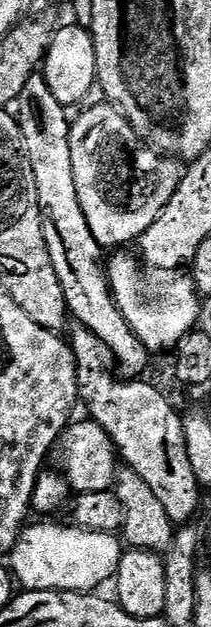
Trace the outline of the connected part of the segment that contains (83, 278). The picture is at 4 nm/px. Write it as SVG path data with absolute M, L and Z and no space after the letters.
M42 74L31 76L29 82L25 82L17 101L18 108L19 129L33 162L33 178L37 178L37 198L41 206L45 242L53 270L57 270L57 278L65 294L68 313L74 319L76 316L82 327L109 346L118 371L124 377L142 377L147 363L153 360L152 353L147 351L141 338L137 338L133 326L125 322L113 298L107 277L105 250L97 238L93 238L93 230L89 230L89 222L85 222L85 210L81 210L81 198L77 198L77 182L73 182L73 154L69 150L72 117L67 117L68 109L57 102L49 82Z

